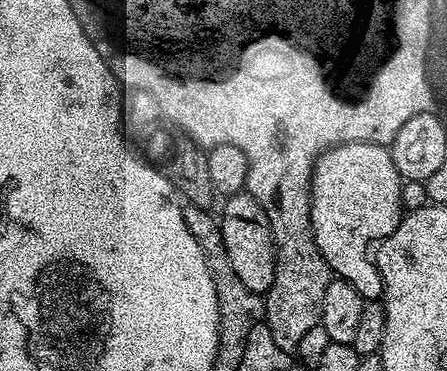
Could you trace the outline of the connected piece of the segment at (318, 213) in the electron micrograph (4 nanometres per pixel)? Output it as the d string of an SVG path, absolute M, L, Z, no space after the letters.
M344 143L341 147L334 147L325 151L317 159L316 166L312 168L312 232L314 233L314 241L318 245L322 257L327 261L328 267L332 270L333 276L354 285L354 289L358 289L358 293L365 301L379 300L384 294L384 282L374 262L374 248L379 244L380 240L385 239L390 233L394 233L394 229L400 224L402 218L402 208L400 206L401 182L398 169L392 160L391 150L379 143Z

